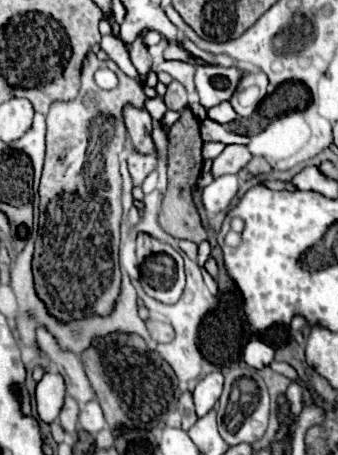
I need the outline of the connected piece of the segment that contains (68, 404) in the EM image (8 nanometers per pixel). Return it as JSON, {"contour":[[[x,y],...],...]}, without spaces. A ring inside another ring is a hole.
{"contour":[[[66,396],[66,402],[64,402],[64,408],[60,412],[60,424],[66,432],[74,434],[76,428],[78,428],[78,404],[74,398]]]}

